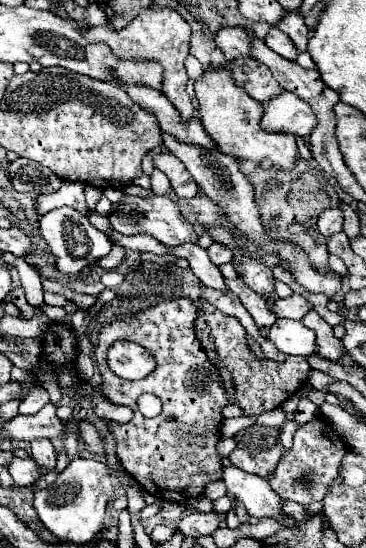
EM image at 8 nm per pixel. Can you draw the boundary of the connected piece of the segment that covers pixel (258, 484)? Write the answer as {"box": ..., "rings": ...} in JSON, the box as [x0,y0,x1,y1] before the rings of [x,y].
{"box":[224,466,298,528],"rings":[[[236,466],[224,468],[224,484],[230,496],[236,496],[250,516],[274,518],[282,528],[298,528],[298,522],[282,512],[282,498],[272,490],[266,478],[248,474]]]}

